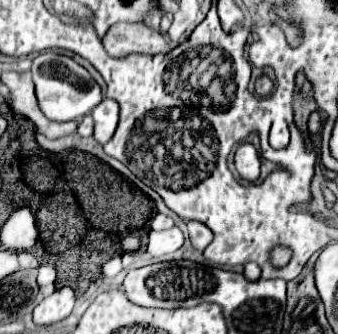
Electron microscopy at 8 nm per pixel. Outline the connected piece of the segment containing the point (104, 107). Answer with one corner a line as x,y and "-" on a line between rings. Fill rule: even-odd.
104,98
94,110
92,110
92,118
94,118
94,140
100,144
106,144
118,124
118,102

